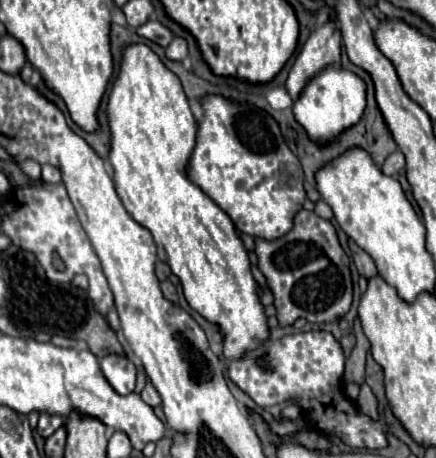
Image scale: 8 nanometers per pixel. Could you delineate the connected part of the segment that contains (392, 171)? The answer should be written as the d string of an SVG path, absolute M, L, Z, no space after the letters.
M396 150L396 152L392 152L392 154L386 158L386 162L382 164L382 172L384 172L384 174L390 174L390 176L396 176L396 174L404 168L404 164L406 164L404 154L402 154L400 150Z

